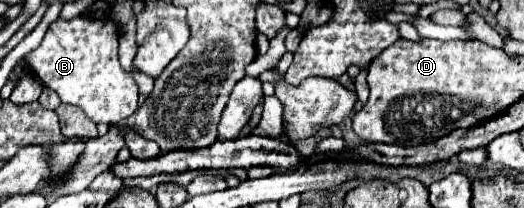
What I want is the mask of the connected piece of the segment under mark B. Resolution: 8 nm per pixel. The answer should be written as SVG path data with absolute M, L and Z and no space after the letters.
M74 17L70 21L58 19L56 23L50 25L42 45L36 51L28 53L24 59L32 65L32 71L44 81L44 85L48 85L58 93L62 103L82 107L82 111L94 123L116 125L118 121L130 117L138 109L138 87L134 79L128 77L128 73L120 67L118 61L118 27L114 25L114 21L84 19L84 17Z

